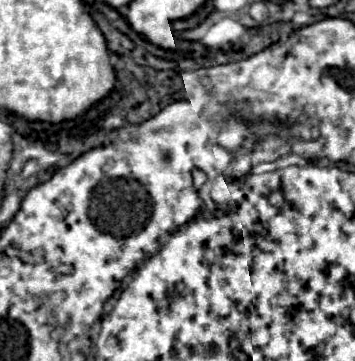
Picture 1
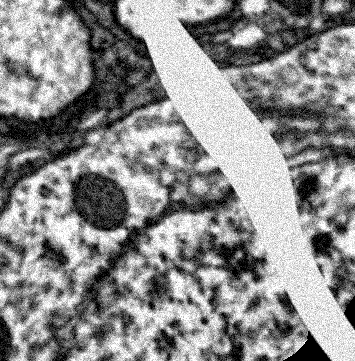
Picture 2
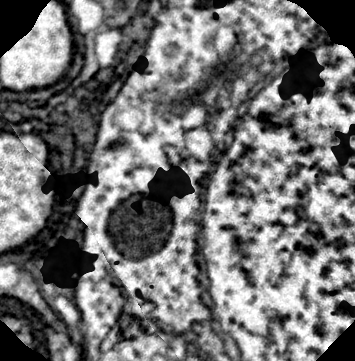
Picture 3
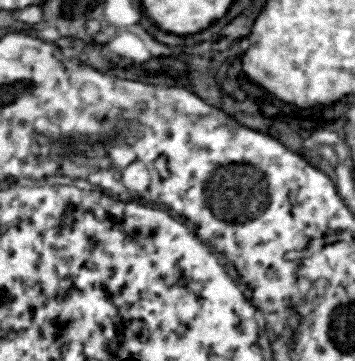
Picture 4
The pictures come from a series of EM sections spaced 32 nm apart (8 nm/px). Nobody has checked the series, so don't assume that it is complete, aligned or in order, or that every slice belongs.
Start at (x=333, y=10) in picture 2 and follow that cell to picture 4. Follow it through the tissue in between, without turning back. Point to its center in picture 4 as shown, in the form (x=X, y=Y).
(x=33, y=15)

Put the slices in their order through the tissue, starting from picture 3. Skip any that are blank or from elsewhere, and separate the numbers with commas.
3, 4, 1, 2

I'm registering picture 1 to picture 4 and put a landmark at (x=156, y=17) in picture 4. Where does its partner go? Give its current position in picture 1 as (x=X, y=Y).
(x=195, y=2)

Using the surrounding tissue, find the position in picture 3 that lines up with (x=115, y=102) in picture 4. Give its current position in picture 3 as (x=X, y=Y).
(x=158, y=74)

